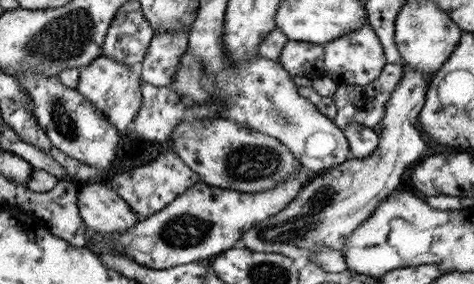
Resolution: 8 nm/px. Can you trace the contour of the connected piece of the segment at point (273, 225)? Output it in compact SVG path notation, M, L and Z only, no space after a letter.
M402 63L402 75L400 75L398 85L384 105L385 115L381 121L382 131L379 133L379 143L376 150L367 158L349 158L345 163L340 163L320 173L318 177L312 179L303 189L300 189L297 196L290 200L282 211L278 211L278 213L258 222L258 224L254 224L252 228L238 238L233 247L260 253L278 253L292 260L298 258L309 260L309 255L317 251L320 244L328 246L329 249L341 251L348 234L352 233L354 228L360 226L372 214L374 208L378 206L378 202L387 199L388 196L396 192L406 167L424 159L422 152L425 146L419 134L417 118L422 105L424 105L428 83L426 73L410 69L408 65Z

